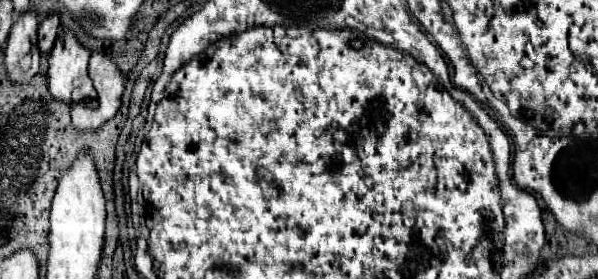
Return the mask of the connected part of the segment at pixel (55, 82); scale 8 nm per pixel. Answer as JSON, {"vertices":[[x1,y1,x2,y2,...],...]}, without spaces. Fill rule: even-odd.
{"vertices":[[64,30,58,34,56,38,56,44,48,56,48,70,46,70,46,82,48,82,48,90,50,90,50,96,56,100,56,102,62,102,62,104,78,104,80,98,86,98,86,96,94,96,96,90,92,88,92,82,88,78,88,58,90,58,90,52,74,38,72,32]]}

